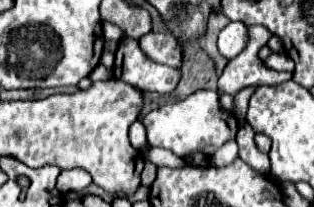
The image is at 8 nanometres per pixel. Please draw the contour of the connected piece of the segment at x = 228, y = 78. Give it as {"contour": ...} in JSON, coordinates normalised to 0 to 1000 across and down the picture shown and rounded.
{"contour":[[[793,126],[787,213],[761,271],[729,290],[717,348],[697,367],[697,435],[723,454],[755,454],[787,415],[889,415],[895,396],[927,386],[933,348],[876,348],[825,290],[825,242],[863,155],[844,126]]]}

